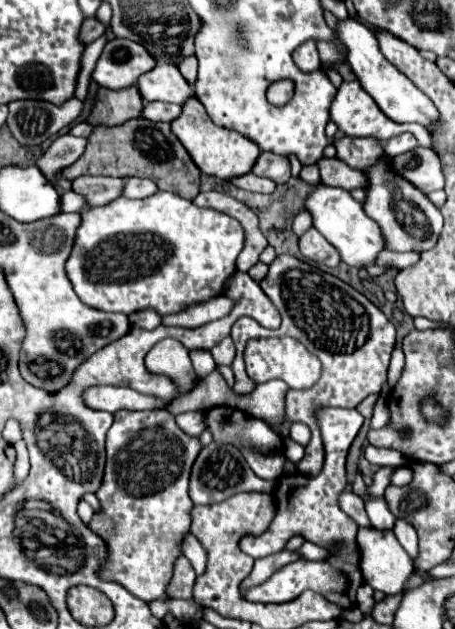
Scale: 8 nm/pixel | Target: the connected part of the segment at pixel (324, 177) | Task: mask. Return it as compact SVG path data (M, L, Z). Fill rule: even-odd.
M337 157L335 159L321 159L321 161L317 161L317 167L321 171L321 181L325 181L327 185L345 187L347 191L369 187L367 175L363 171L351 169L347 163L343 163Z

